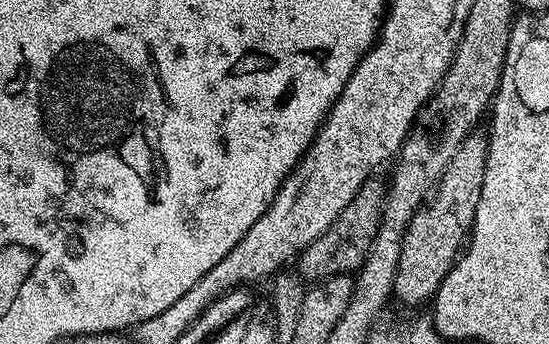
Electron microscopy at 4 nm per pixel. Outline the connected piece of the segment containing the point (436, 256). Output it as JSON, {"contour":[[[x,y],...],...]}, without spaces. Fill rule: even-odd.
{"contour":[[[474,130],[467,138],[463,138],[459,150],[455,150],[447,162],[445,173],[437,182],[431,203],[420,208],[405,227],[393,283],[393,296],[396,299],[401,299],[405,304],[432,301],[443,278],[457,263],[463,245],[473,231],[475,210],[479,206],[479,194],[483,190],[488,149],[489,138],[484,131]]]}

